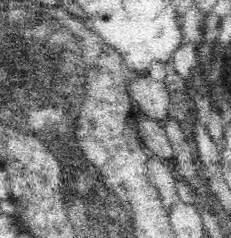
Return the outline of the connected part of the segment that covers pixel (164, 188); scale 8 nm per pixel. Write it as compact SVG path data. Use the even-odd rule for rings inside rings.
M157 157L146 161L146 172L148 180L157 188L163 206L167 211L178 199L176 188L176 176L173 167L164 164Z

